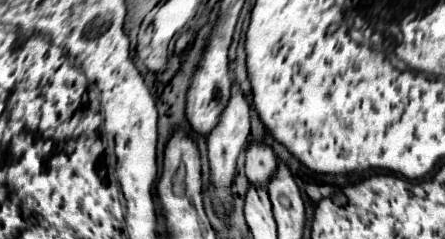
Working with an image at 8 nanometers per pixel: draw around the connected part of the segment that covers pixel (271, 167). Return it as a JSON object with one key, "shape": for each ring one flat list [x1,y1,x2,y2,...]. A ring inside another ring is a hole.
{"shape":[[254,143,246,151,246,175,252,185,266,187,276,173,276,157,270,147]]}

